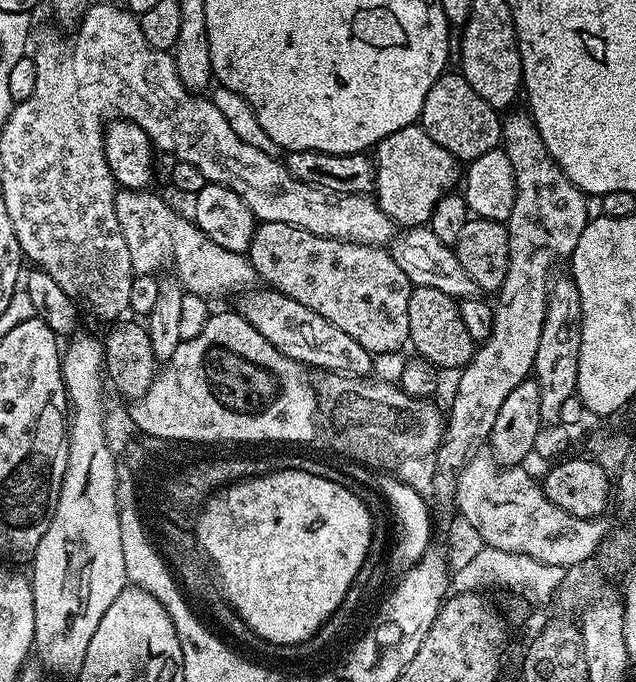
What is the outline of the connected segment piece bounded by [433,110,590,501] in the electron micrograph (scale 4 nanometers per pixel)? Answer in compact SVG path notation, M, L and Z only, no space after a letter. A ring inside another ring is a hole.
M512 110L503 117L502 120L502 147L504 152L510 158L510 166L514 166L514 178L516 179L516 197L514 198L514 210L510 210L510 218L506 222L508 230L508 265L506 266L506 278L502 282L500 291L495 293L494 307L492 313L494 314L494 326L490 338L486 338L473 351L470 362L459 369L456 380L456 393L452 396L452 416L450 412L450 423L446 428L446 435L444 443L435 451L436 459L436 477L433 478L433 486L435 488L435 499L451 501L456 495L456 477L460 475L460 471L468 465L468 461L473 456L477 455L476 448L481 443L482 445L487 441L488 435L492 433L494 421L498 419L498 409L502 407L502 402L506 402L506 397L509 396L510 390L514 390L514 386L518 386L522 381L529 379L533 375L532 367L534 366L534 354L538 354L538 338L542 338L542 322L546 318L546 306L548 305L548 289L550 281L553 279L552 267L555 266L559 260L567 261L574 254L574 246L578 246L578 238L582 238L582 230L588 224L590 213L588 210L588 196L581 192L578 186L574 186L574 182L570 182L570 178L566 178L566 174L558 166L558 162L554 162L554 158L550 154L550 150L546 150L546 142L542 142L542 134L538 134L536 124L533 122L531 115L527 111L521 110L516 112Z

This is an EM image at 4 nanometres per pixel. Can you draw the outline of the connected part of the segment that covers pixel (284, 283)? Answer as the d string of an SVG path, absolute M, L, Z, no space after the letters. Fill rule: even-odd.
M263 222L257 227L252 245L246 256L252 263L257 277L269 289L276 289L296 302L310 307L327 322L346 331L368 352L396 352L403 344L409 343L410 334L410 294L413 285L394 262L387 247L374 244L351 244L348 240L331 240L325 236L310 234L298 226L286 222Z

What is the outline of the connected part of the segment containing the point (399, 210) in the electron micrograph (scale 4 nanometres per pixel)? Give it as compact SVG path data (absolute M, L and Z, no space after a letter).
M419 123L394 130L394 134L382 138L374 149L374 163L376 204L404 230L425 227L432 219L434 206L438 206L440 199L455 189L452 188L455 184L457 187L462 176L456 157L442 150L442 146L438 146Z

